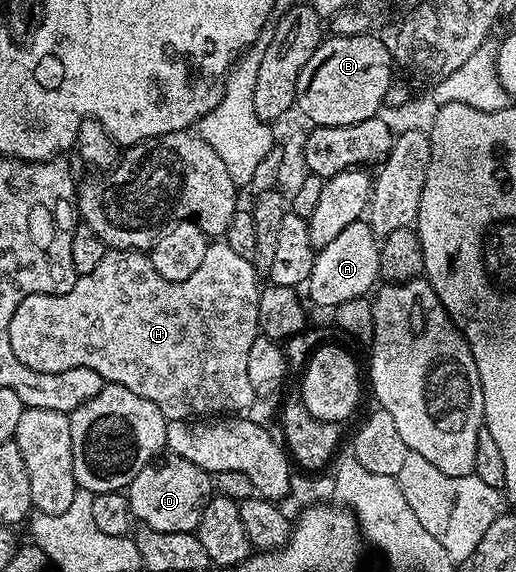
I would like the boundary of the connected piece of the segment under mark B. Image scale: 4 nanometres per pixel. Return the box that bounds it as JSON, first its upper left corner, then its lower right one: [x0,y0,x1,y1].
[294,34,395,126]

